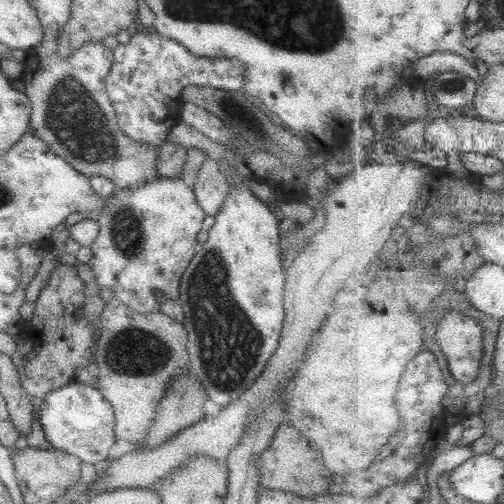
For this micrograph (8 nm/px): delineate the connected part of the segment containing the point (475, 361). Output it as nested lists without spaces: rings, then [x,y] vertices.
[[[453,310],[443,316],[433,337],[435,342],[439,340],[438,346],[443,346],[455,380],[467,385],[475,382],[483,360],[481,324],[475,318],[465,316],[465,312]]]

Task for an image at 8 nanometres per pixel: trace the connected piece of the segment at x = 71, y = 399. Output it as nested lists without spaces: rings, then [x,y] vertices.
[[[71,381],[66,386],[54,389],[49,392],[37,408],[37,422],[41,423],[41,429],[45,433],[45,439],[49,442],[50,448],[61,449],[73,456],[76,456],[80,462],[88,462],[95,465],[105,461],[109,454],[109,448],[113,444],[114,438],[114,414],[111,405],[109,405],[101,392],[95,387],[85,386],[77,381]]]

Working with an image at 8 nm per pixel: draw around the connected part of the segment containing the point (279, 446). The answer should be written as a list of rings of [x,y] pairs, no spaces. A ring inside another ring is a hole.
[[[280,425],[275,430],[265,452],[255,460],[259,471],[259,487],[273,490],[287,490],[299,496],[313,496],[325,492],[331,484],[331,472],[323,466],[323,458],[316,445],[313,445],[296,428],[291,425]],[[311,446],[311,448],[309,448]],[[315,446],[315,448],[313,448]]]

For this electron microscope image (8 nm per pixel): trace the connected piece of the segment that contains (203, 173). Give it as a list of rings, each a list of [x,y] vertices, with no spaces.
[[[211,156],[205,157],[205,162],[199,167],[193,183],[192,191],[197,204],[207,216],[217,214],[225,195],[229,193],[229,185],[217,165]]]

